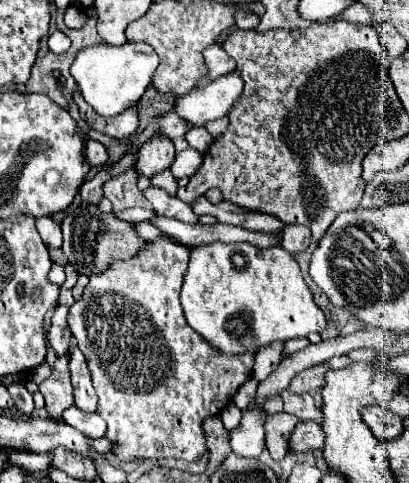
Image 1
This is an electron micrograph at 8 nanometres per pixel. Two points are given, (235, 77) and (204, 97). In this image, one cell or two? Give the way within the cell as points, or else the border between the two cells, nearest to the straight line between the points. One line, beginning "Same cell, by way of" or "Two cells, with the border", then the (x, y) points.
Same cell, by way of (219, 86)

